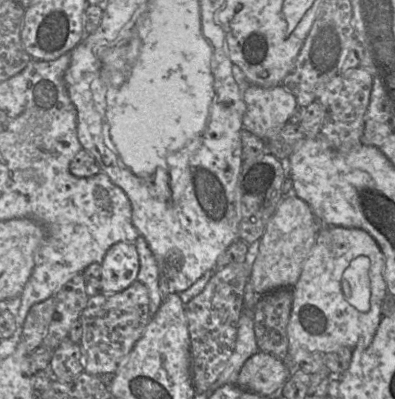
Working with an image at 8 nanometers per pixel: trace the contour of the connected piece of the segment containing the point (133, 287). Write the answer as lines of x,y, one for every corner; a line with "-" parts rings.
136,280
125,290
89,297
79,321
82,327
80,348
84,370
92,375
115,373
131,352
150,322
150,298
147,287

